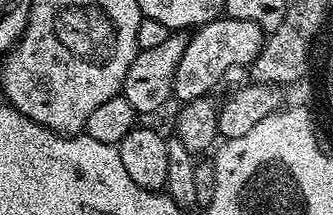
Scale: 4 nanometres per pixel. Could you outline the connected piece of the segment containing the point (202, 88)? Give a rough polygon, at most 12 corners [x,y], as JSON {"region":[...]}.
{"region":[[230,17],[188,38],[175,74],[180,104],[204,98],[233,65],[254,64],[265,32]]}

